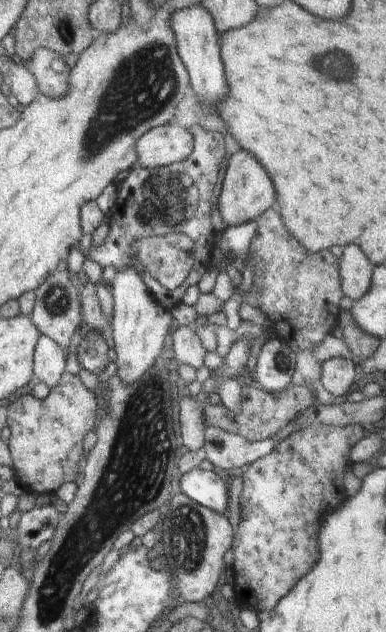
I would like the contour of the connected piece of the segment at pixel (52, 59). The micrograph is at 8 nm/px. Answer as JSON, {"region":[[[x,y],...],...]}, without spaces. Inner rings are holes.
{"region":[[[37,48],[27,65],[35,76],[39,91],[43,96],[61,98],[67,94],[71,67],[60,54]]]}

